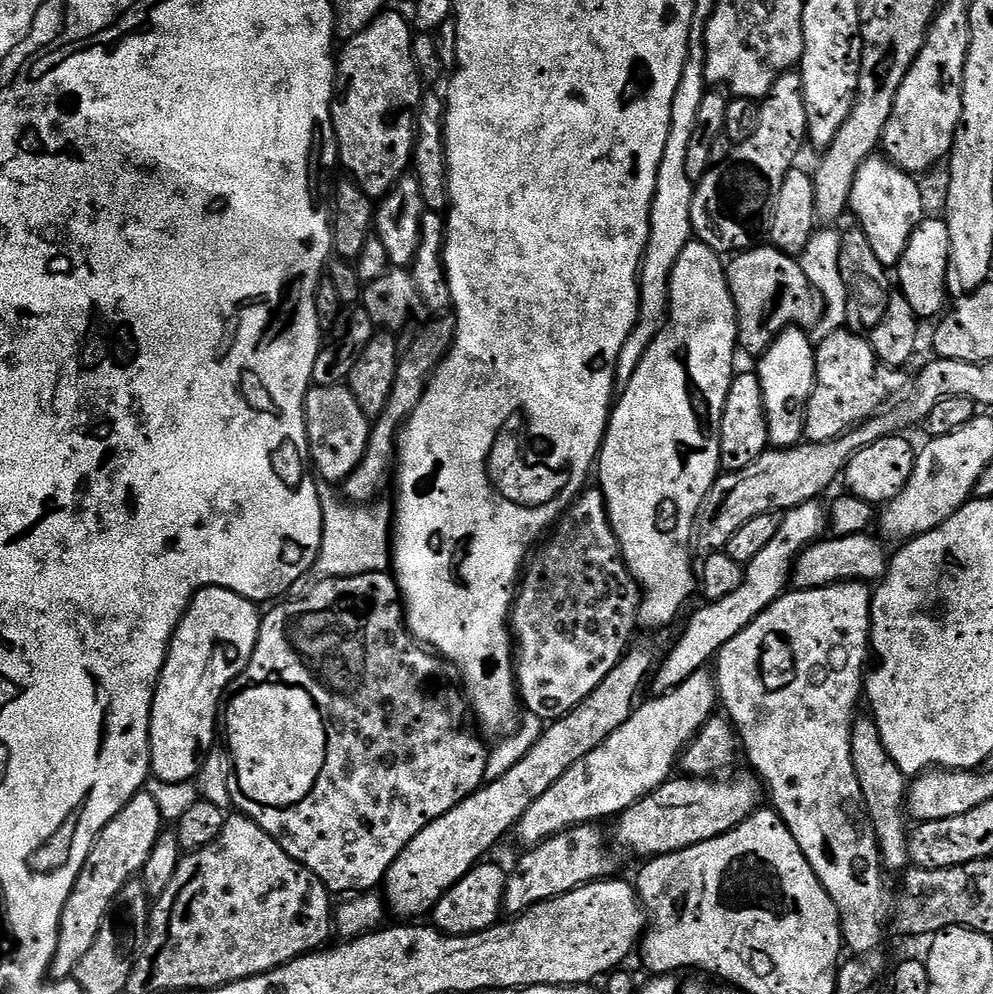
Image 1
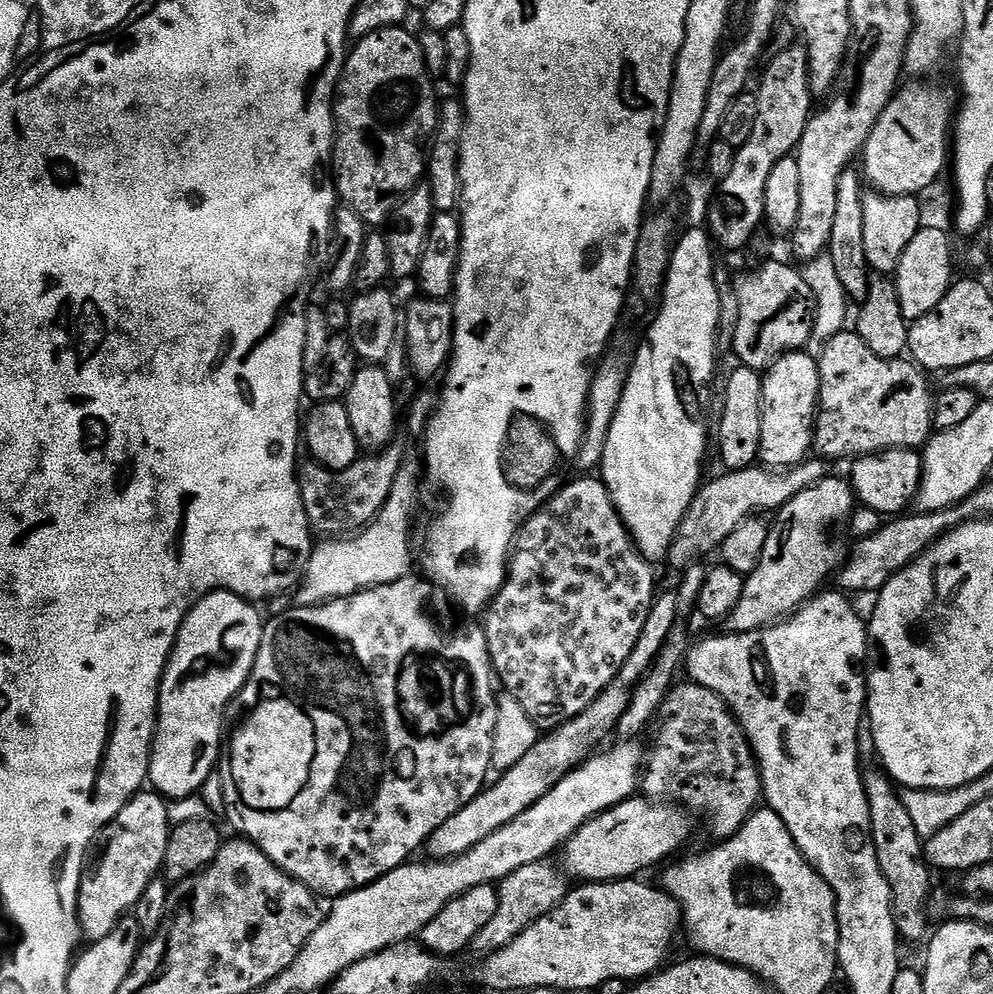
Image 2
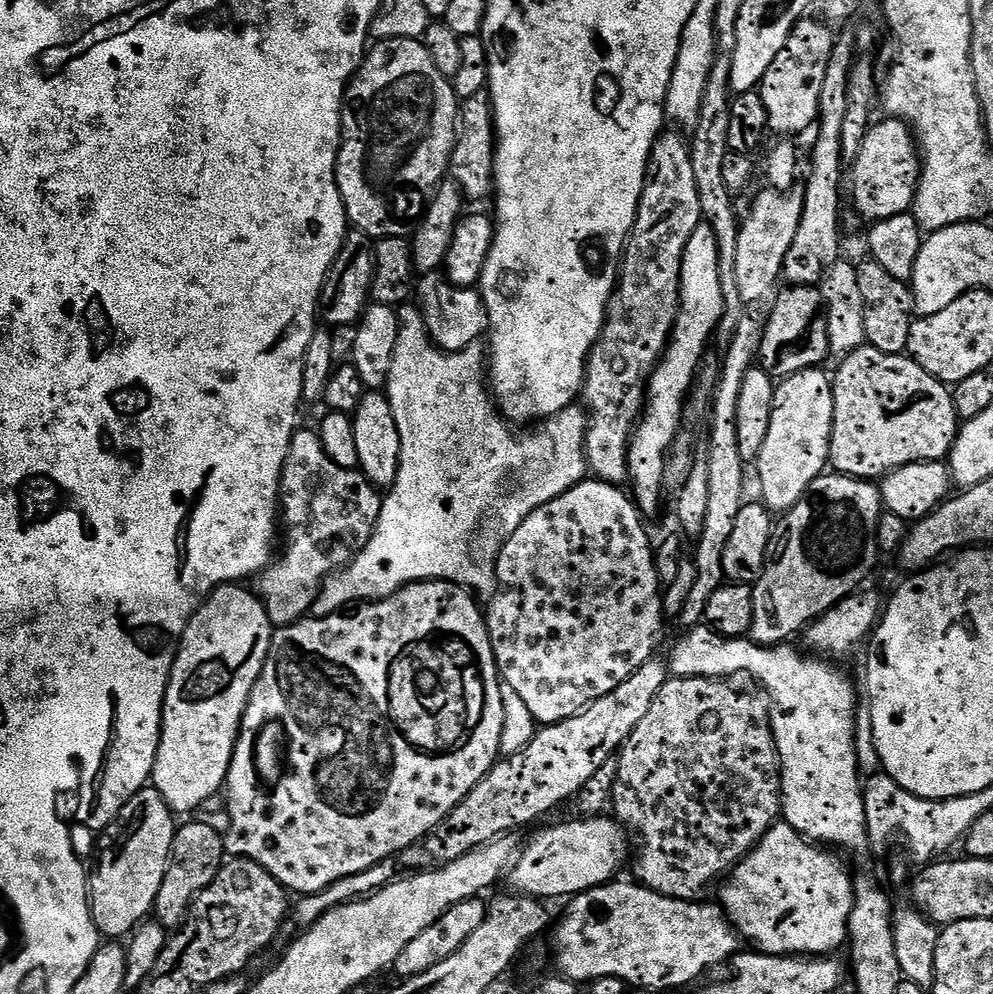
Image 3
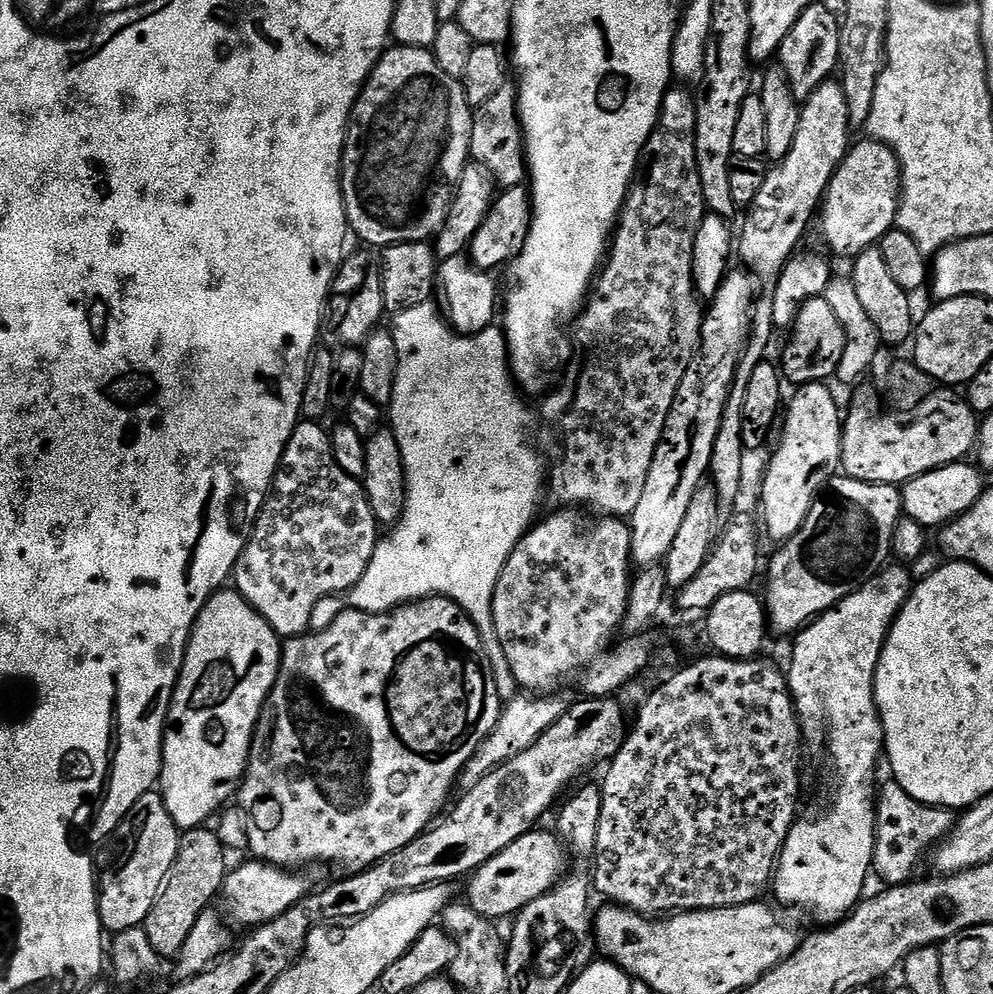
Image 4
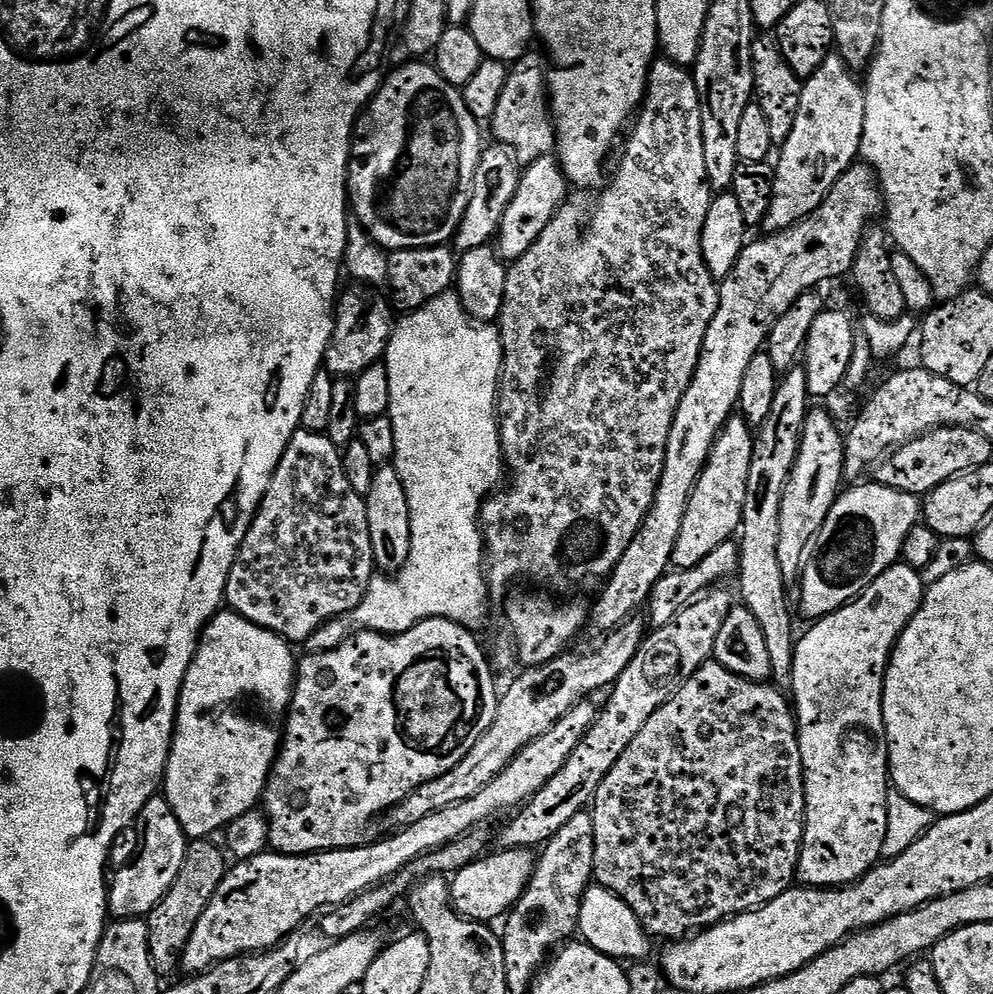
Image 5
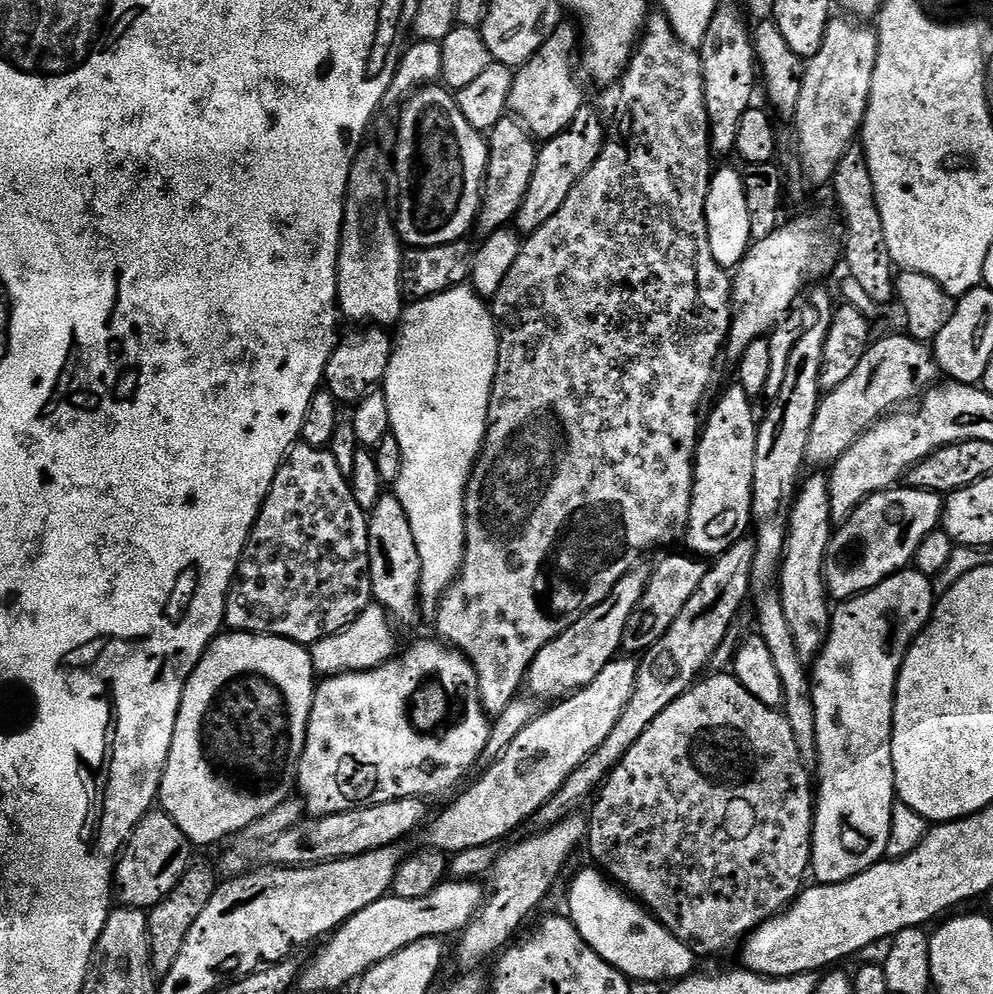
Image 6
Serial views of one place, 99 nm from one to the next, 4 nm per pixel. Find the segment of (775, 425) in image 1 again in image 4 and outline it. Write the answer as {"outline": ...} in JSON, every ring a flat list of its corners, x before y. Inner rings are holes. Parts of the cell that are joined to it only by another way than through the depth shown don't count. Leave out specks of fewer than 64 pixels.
{"outline":[[827,383,802,384,786,404,786,415,782,420,784,433,780,445,768,464,764,485,760,488,760,504,764,507,764,528,768,536,776,542,786,542,802,530,814,502,832,483,841,471,842,434,844,422,842,408,836,405,836,396,828,389]]}

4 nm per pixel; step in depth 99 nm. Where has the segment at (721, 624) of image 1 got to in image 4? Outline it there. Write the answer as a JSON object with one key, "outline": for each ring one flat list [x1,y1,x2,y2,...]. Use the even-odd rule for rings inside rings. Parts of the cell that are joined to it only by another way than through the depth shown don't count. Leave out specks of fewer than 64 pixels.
{"outline":[[843,474,837,475,832,483,828,485,826,491,821,495,820,499,814,502,814,506,810,510,810,514,806,518,806,522,802,526,802,530,798,530,798,534,794,534,794,538,790,538,783,546,772,556,772,561,767,561,766,576,768,572,768,596,766,595,766,615,768,617,768,626,773,633,781,632,782,635,791,637,793,634,799,633,801,629,812,623,823,614,829,612,831,608,838,602,842,602,852,592,857,592,860,587,868,580,874,579,880,571,889,563,892,556,892,539,894,538,895,528,899,524,902,517,902,492,895,484,867,484,866,482,858,482,851,480,849,476]]}

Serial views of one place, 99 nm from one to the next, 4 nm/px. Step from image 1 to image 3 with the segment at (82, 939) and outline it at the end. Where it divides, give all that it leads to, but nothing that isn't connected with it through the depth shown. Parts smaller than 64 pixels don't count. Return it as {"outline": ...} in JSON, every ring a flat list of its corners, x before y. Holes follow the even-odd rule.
{"outline":[[146,786,108,825,108,841,100,852,96,869,91,869,88,882,88,905,92,921,101,937,128,938,143,920,149,919,155,909,162,878,166,878,168,859,172,853,174,834,178,827,174,813,158,794,158,790]]}

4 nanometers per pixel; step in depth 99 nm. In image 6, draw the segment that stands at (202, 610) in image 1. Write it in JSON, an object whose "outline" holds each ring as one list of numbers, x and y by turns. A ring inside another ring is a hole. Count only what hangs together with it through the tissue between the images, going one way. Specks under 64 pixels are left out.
{"outline":[[225,631,216,637,212,644,202,654,198,666,190,674,190,678,184,687,182,702,178,710,178,718,174,726,174,738,170,746,168,761,164,767,164,777,160,783,160,794,158,804,163,811,167,812,171,820,182,830,182,834,188,836,193,845,207,846,216,843,220,839,232,838,243,833,258,818,270,814,274,806,278,806,283,800,289,799,290,792,284,788,272,788,272,780,276,780,288,767,295,765,304,751,310,712,314,702,314,694,318,683,318,674,312,669,312,653,305,645,295,644,292,640,278,638,277,636,257,636,255,632]]}

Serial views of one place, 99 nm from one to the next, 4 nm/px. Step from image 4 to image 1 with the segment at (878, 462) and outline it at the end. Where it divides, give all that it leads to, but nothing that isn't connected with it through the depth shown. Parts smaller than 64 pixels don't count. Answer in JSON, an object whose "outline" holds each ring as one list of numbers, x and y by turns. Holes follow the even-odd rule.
{"outline":[[852,330,830,334,815,345,816,385,804,419,804,440,809,444,830,442,871,420,904,384,903,371,884,367,867,339,848,331]]}

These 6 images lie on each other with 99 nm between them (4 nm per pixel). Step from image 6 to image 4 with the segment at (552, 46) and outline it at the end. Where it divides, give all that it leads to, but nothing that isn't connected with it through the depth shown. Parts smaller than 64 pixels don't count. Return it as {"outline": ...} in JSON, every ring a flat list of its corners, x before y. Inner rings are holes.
{"outline":[[511,83,500,84,498,90,494,90,494,95,486,98,486,102,482,102,482,106,473,111,470,130,471,159,504,190,519,188,526,180,524,133,520,126,518,88,515,83]]}

